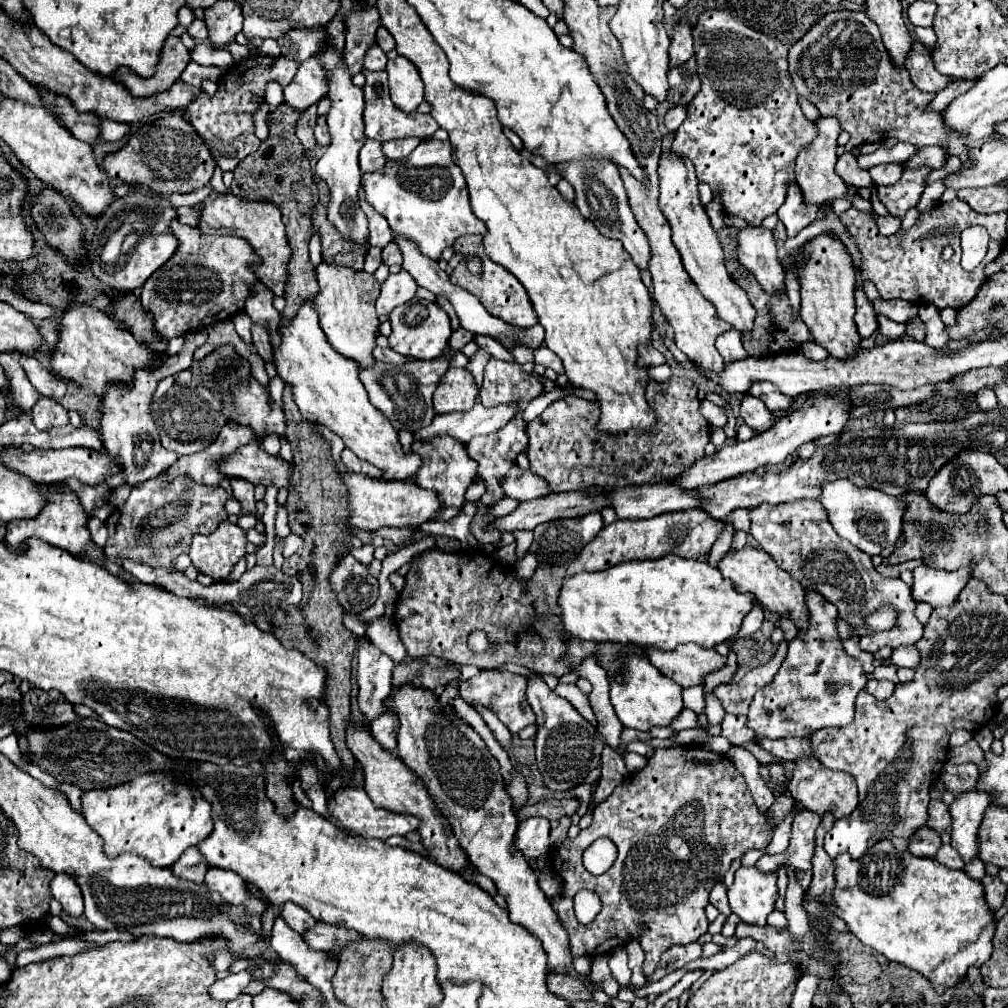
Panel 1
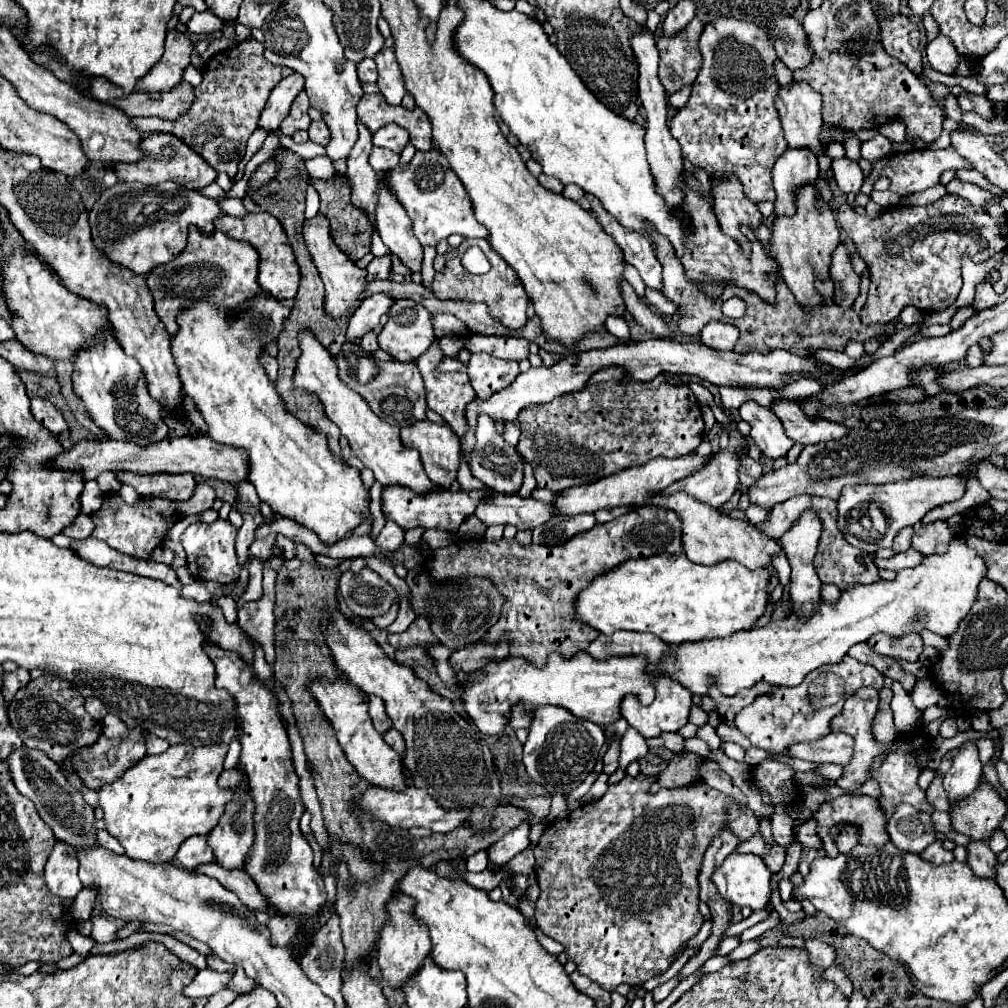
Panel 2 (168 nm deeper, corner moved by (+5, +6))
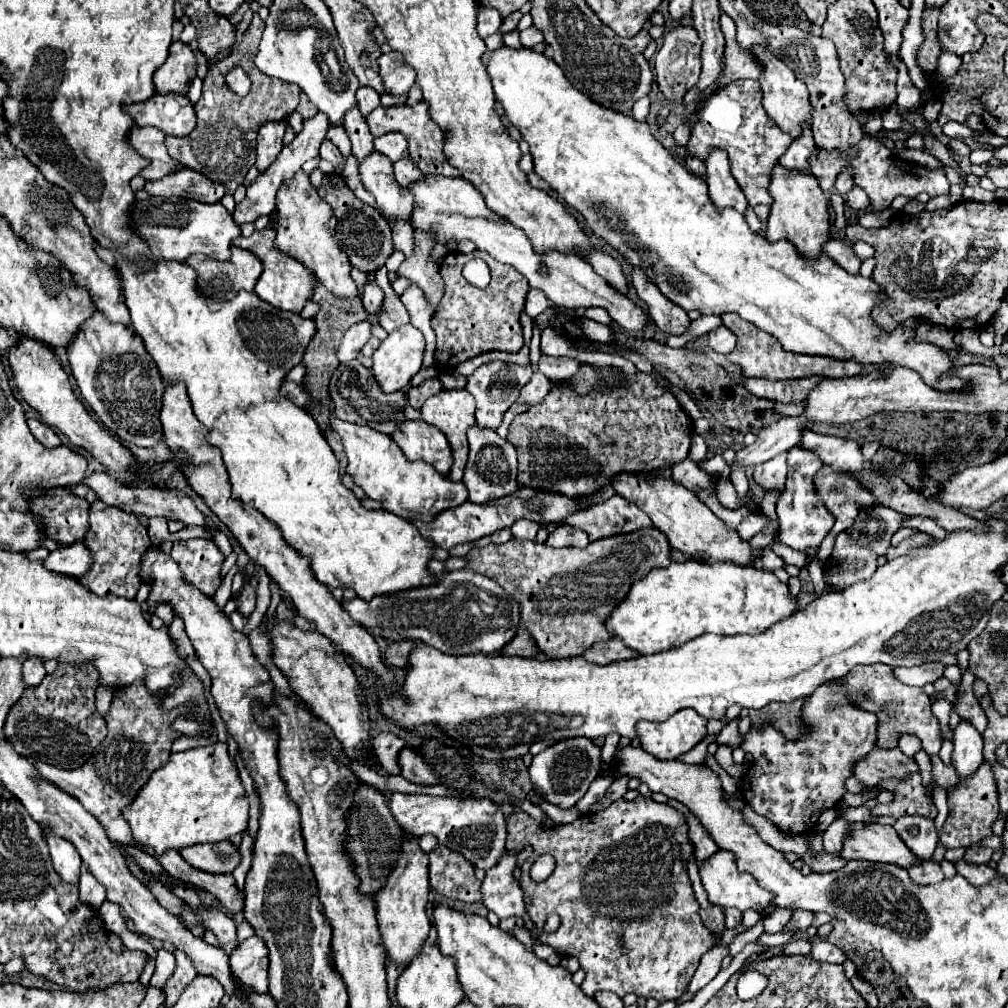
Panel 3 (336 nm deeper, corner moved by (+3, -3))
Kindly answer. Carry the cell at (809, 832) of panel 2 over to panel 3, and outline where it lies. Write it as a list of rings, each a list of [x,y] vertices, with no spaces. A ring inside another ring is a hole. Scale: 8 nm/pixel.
[[[844,818],[834,820],[824,832],[824,850],[840,854],[840,850],[844,846],[844,840],[846,840],[846,830],[850,830],[848,820],[844,820]]]

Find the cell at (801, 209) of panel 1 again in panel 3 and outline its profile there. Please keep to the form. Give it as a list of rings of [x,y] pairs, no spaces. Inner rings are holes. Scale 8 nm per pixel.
[[[806,126],[806,130],[802,130],[802,138],[792,140],[792,144],[788,146],[788,150],[782,154],[780,164],[784,168],[794,168],[794,170],[806,170],[808,164],[808,156],[816,150],[814,146],[814,138],[812,138],[812,130],[810,126]]]

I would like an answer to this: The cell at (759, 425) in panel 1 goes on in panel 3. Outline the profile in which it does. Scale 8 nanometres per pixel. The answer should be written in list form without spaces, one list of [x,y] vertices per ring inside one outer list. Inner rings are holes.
[[[780,454],[778,458],[772,458],[764,464],[754,466],[752,480],[764,490],[764,492],[778,492],[782,494],[786,488],[786,454]]]

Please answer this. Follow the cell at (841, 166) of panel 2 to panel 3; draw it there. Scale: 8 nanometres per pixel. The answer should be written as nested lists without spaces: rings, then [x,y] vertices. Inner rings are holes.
[[[852,188],[848,194],[846,194],[846,206],[850,206],[852,210],[856,212],[862,212],[870,206],[870,200],[866,198],[866,194],[862,194],[862,190],[858,188]]]

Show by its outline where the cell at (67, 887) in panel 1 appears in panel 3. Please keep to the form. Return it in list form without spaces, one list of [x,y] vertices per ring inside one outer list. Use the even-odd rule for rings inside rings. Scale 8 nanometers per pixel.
[[[44,826],[42,832],[44,832],[44,838],[46,838],[48,848],[50,848],[50,858],[52,858],[54,870],[62,876],[62,880],[66,880],[70,884],[76,884],[78,876],[80,876],[82,860],[78,858],[78,852],[74,850],[74,844],[66,842],[64,838],[58,838],[56,834],[52,834],[48,826]]]

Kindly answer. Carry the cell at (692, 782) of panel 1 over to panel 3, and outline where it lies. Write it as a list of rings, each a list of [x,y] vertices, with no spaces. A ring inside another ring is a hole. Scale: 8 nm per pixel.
[[[638,796],[632,802],[618,800],[602,812],[584,814],[570,824],[540,828],[534,818],[516,808],[508,818],[506,850],[518,854],[526,844],[534,848],[534,854],[520,868],[520,888],[524,892],[526,912],[536,926],[536,934],[530,932],[530,936],[538,944],[552,946],[562,956],[578,958],[580,968],[586,972],[582,990],[590,998],[594,998],[596,992],[610,990],[620,998],[634,992],[644,998],[668,1002],[678,1000],[688,990],[688,982],[692,980],[700,958],[716,946],[716,936],[706,930],[698,914],[700,906],[686,874],[686,862],[694,852],[694,846],[688,840],[688,826],[678,810]],[[540,854],[556,858],[556,870],[542,884],[530,880],[530,866]],[[552,912],[560,916],[562,924],[558,932],[548,934],[544,932],[544,922]],[[618,934],[622,934],[624,948],[618,944]]]

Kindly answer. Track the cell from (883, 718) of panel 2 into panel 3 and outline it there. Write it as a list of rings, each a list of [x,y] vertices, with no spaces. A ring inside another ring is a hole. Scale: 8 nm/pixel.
[[[874,746],[872,752],[854,766],[856,778],[868,786],[878,786],[890,778],[906,778],[914,772],[920,772],[918,764],[914,758],[904,756],[900,748],[882,750]]]

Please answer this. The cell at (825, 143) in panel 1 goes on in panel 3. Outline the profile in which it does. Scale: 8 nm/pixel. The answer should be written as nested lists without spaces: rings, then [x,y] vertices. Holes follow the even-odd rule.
[[[758,44],[758,46],[752,46],[750,48],[750,54],[760,62],[762,66],[762,76],[758,78],[760,82],[760,90],[762,90],[762,106],[766,108],[768,116],[782,128],[786,130],[792,138],[798,138],[802,128],[800,128],[800,122],[810,122],[812,120],[812,104],[810,104],[810,96],[808,96],[808,90],[806,90],[806,84],[796,78],[796,74],[782,62],[778,60],[770,48],[766,44]]]

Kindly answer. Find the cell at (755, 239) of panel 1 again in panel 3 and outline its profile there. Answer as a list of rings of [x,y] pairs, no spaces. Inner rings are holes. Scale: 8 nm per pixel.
[[[712,150],[704,162],[706,166],[706,184],[708,184],[708,194],[714,202],[716,208],[734,208],[740,214],[746,212],[748,202],[736,184],[730,164],[728,164],[728,154],[724,150]]]

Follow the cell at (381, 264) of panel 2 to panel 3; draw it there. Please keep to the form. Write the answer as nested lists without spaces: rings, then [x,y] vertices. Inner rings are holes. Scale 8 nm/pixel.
[[[368,282],[366,286],[364,286],[364,292],[362,292],[362,304],[364,304],[364,310],[366,310],[366,314],[368,314],[368,322],[372,322],[372,324],[376,324],[376,312],[380,310],[380,306],[382,306],[382,298],[384,298],[384,292],[378,288],[378,284],[376,282]]]

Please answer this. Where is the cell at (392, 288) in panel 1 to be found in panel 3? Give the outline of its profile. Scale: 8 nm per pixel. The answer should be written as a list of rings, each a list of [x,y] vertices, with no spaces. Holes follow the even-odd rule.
[[[364,320],[364,322],[354,324],[342,336],[342,342],[338,346],[338,360],[340,362],[350,362],[350,360],[358,358],[362,346],[368,342],[368,338],[370,338],[370,322]]]

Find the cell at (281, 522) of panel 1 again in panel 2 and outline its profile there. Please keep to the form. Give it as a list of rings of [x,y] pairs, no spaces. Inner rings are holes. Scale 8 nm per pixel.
[[[268,535],[264,541],[252,541],[250,553],[254,557],[260,557],[260,559],[268,561],[270,559],[270,547],[272,547],[272,543],[274,543],[274,535]]]

